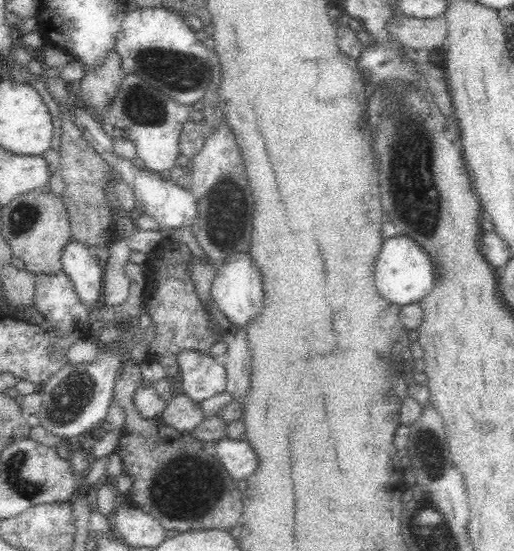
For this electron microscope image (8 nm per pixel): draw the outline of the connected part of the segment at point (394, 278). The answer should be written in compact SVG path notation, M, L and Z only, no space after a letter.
M397 234L382 243L375 260L374 278L376 289L384 300L400 306L420 302L435 291L437 276L430 255L412 237Z

